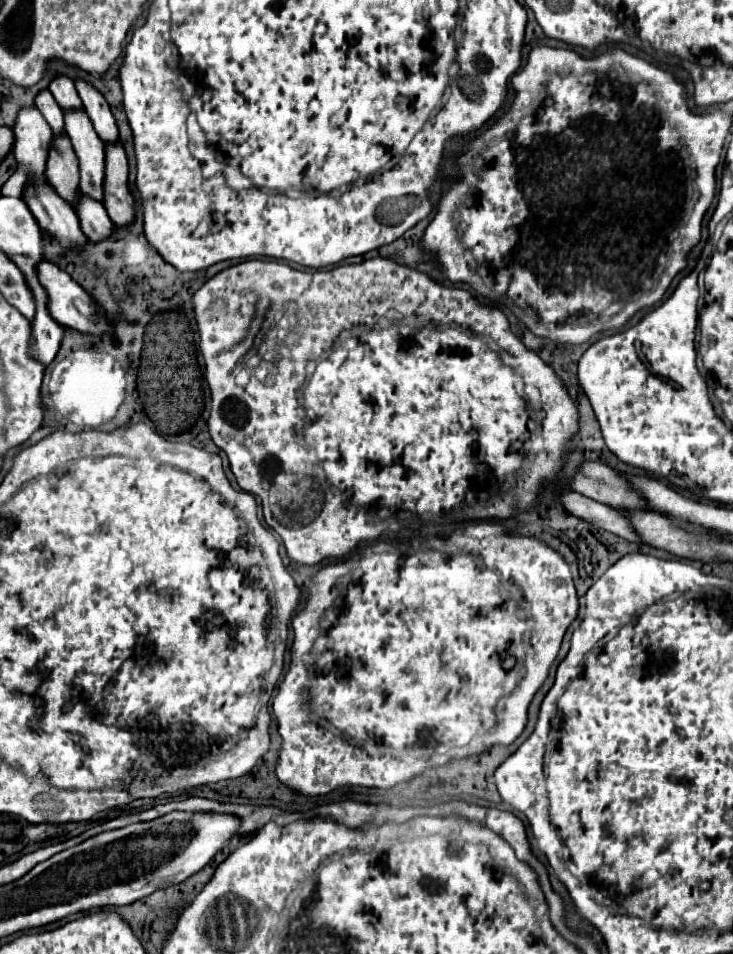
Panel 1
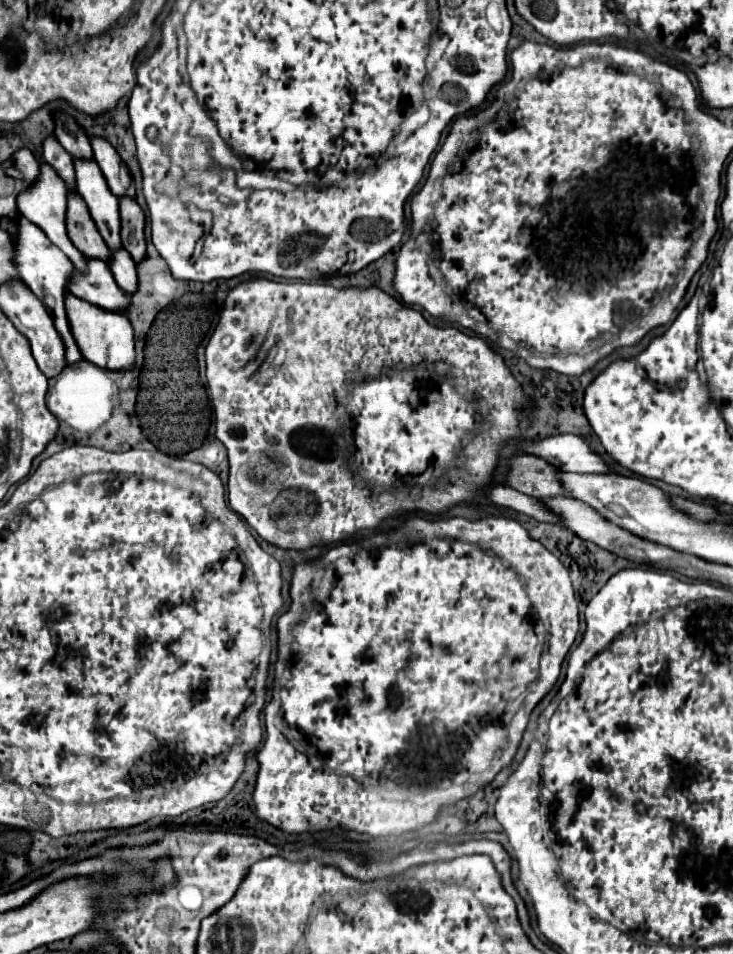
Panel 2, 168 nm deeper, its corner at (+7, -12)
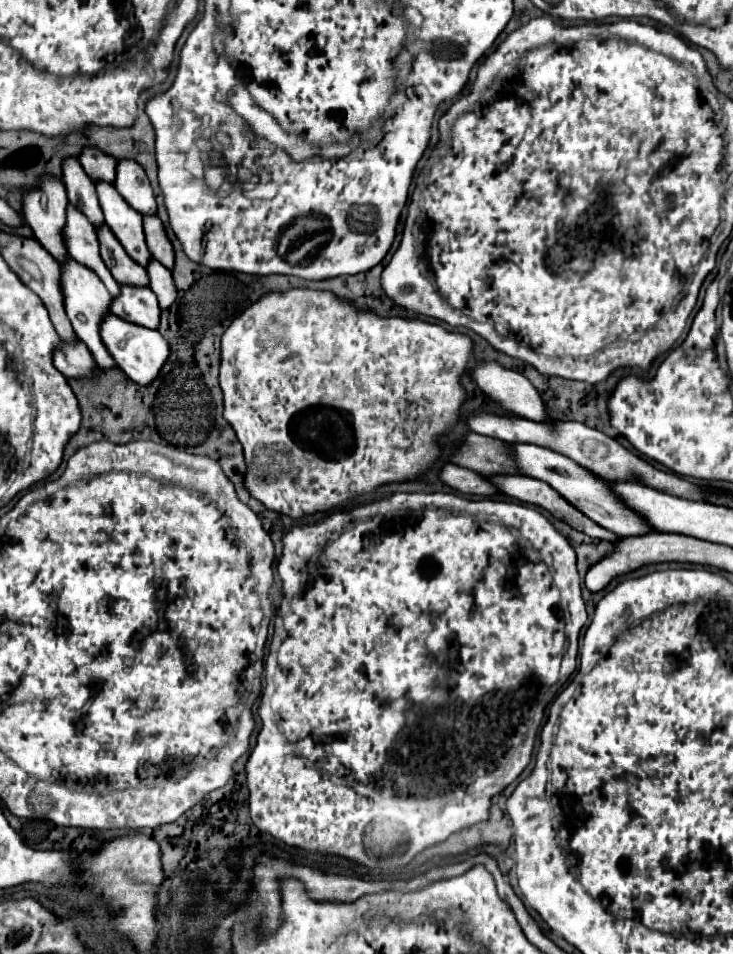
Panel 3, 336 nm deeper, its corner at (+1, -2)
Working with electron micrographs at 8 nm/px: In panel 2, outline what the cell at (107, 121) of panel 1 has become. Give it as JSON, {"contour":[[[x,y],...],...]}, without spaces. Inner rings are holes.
{"contour":[[[90,139],[92,143],[92,149],[94,149],[94,159],[96,163],[100,165],[104,177],[106,177],[106,183],[110,187],[110,191],[116,195],[116,197],[130,197],[136,199],[135,189],[132,187],[128,191],[122,187],[120,183],[120,169],[124,167],[124,161],[120,159],[120,155],[116,153],[116,149],[106,141],[106,139]]]}

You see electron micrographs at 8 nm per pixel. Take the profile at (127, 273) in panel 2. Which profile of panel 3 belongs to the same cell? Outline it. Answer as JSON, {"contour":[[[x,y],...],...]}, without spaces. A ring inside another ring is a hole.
{"contour":[[[150,259],[146,265],[146,273],[148,273],[148,287],[156,293],[160,307],[162,309],[170,307],[174,303],[174,295],[176,295],[170,269],[162,267],[156,259]]]}

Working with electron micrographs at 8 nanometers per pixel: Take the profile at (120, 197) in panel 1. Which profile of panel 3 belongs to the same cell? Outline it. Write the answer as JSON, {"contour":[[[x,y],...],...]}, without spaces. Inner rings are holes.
{"contour":[[[144,215],[142,223],[144,223],[144,235],[146,235],[146,245],[148,245],[150,253],[166,269],[170,269],[174,265],[174,251],[172,251],[168,237],[166,237],[162,221],[158,219],[158,215]]]}

